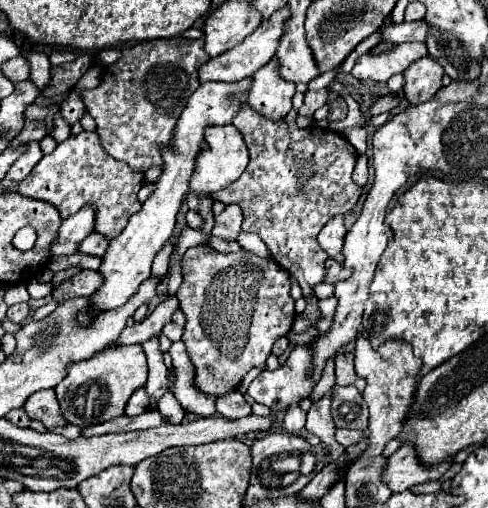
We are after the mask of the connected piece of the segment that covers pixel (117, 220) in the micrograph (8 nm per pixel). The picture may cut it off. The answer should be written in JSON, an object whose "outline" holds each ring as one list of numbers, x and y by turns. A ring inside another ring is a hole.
{"outline":[[82,131,80,135,70,135,66,141,58,143,50,155,42,157,30,177,20,183,18,193,54,205,62,219,90,205,96,211,94,233,102,233,106,239,112,239,124,229,128,217,142,209,142,203,136,197,140,191,140,179,144,179,144,173,134,171,104,153,96,131]]}

